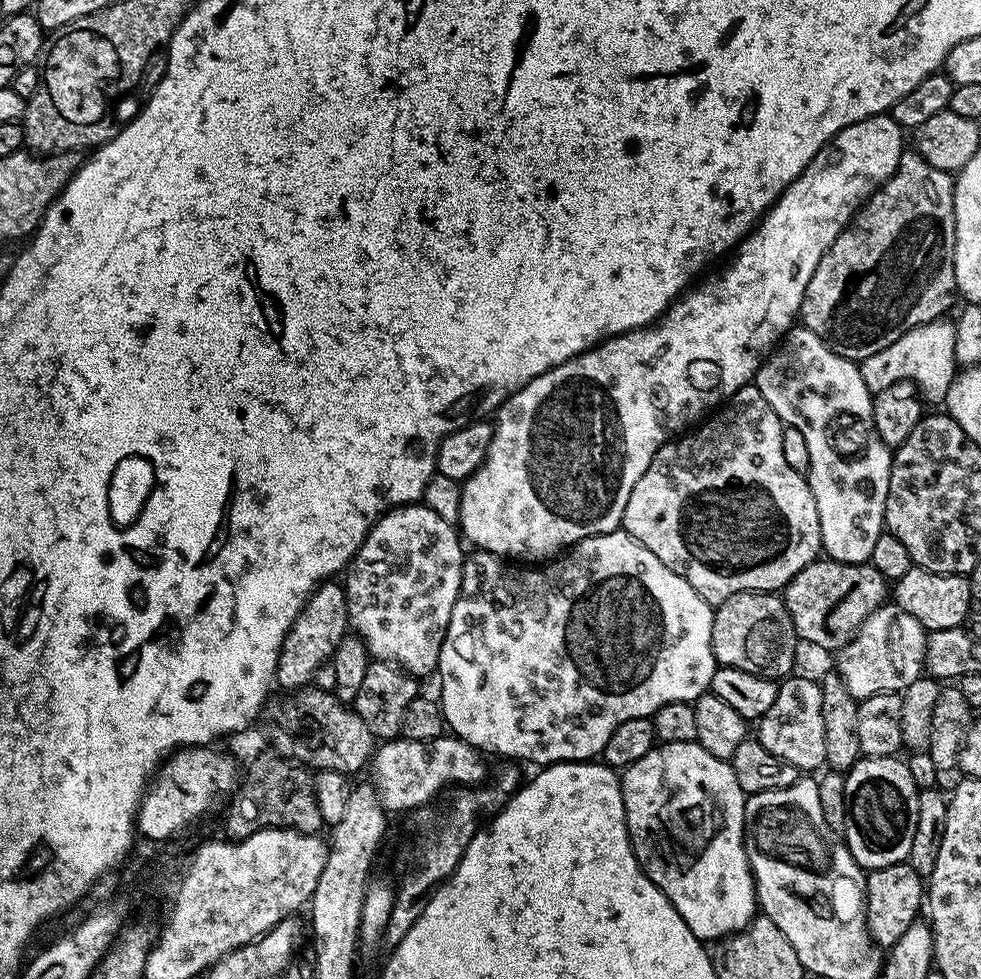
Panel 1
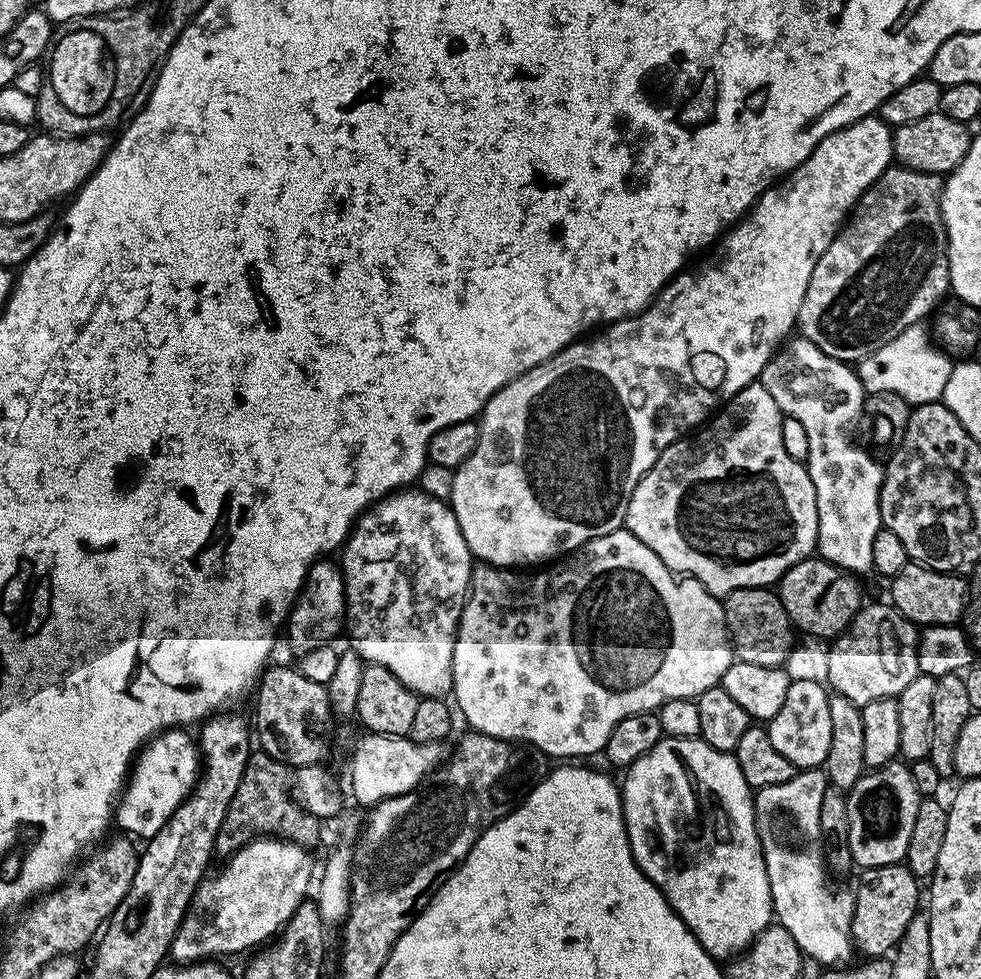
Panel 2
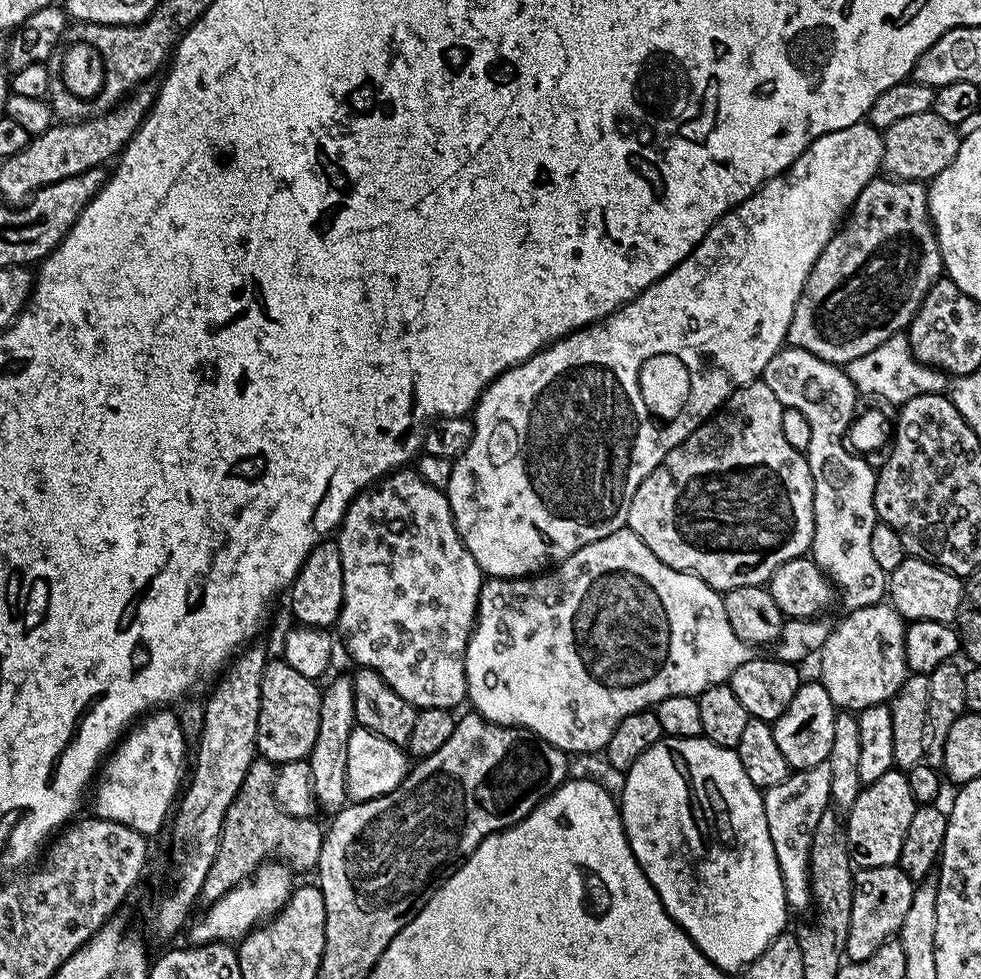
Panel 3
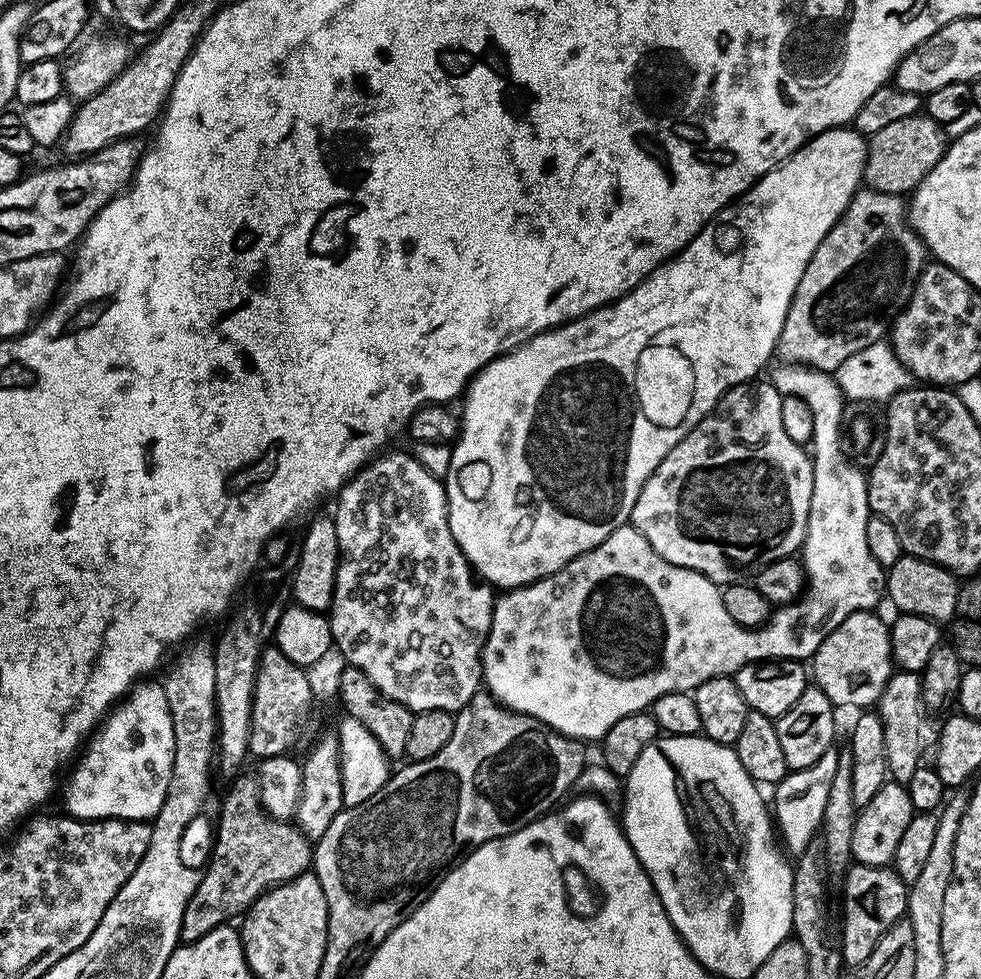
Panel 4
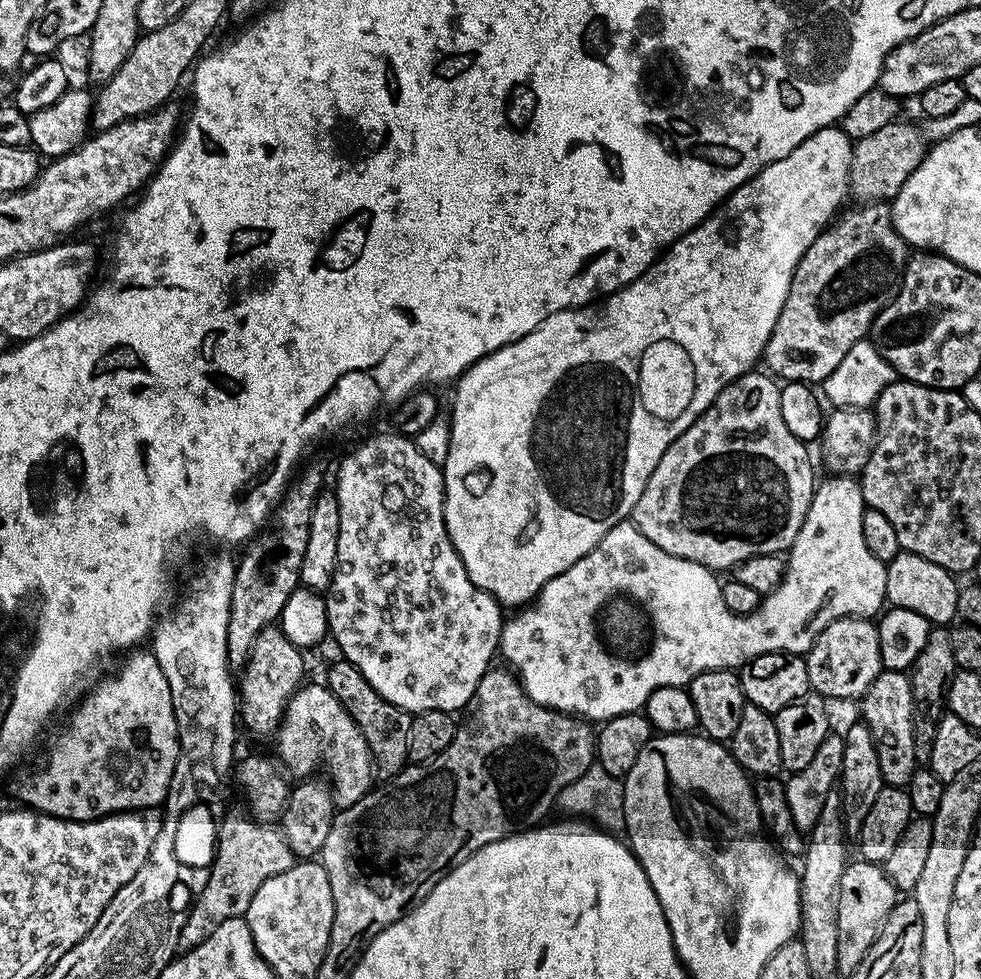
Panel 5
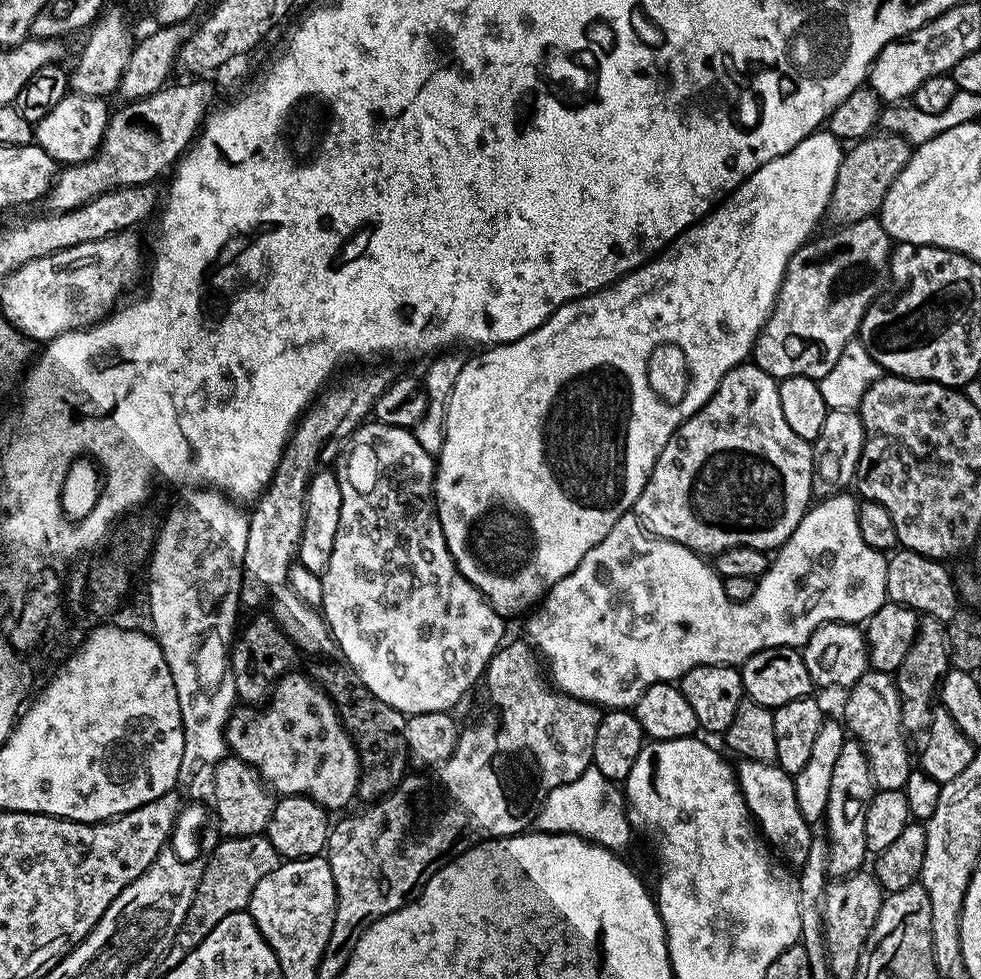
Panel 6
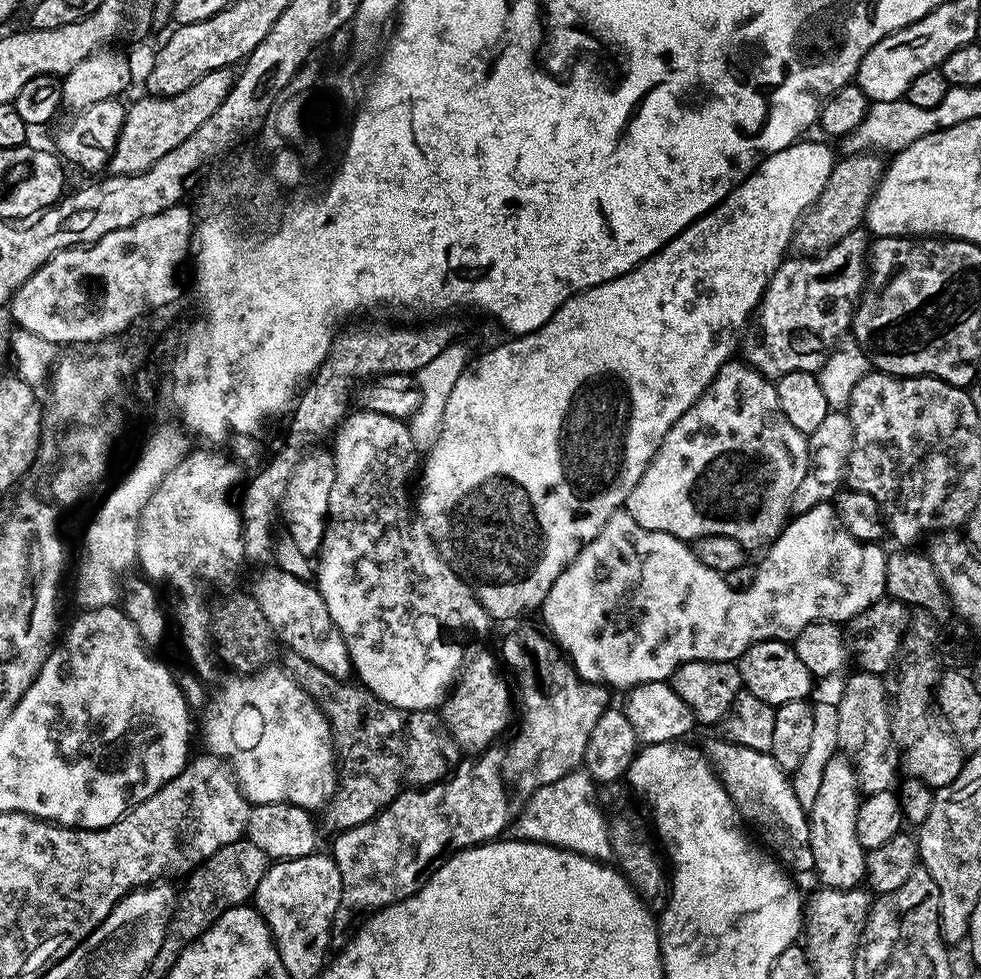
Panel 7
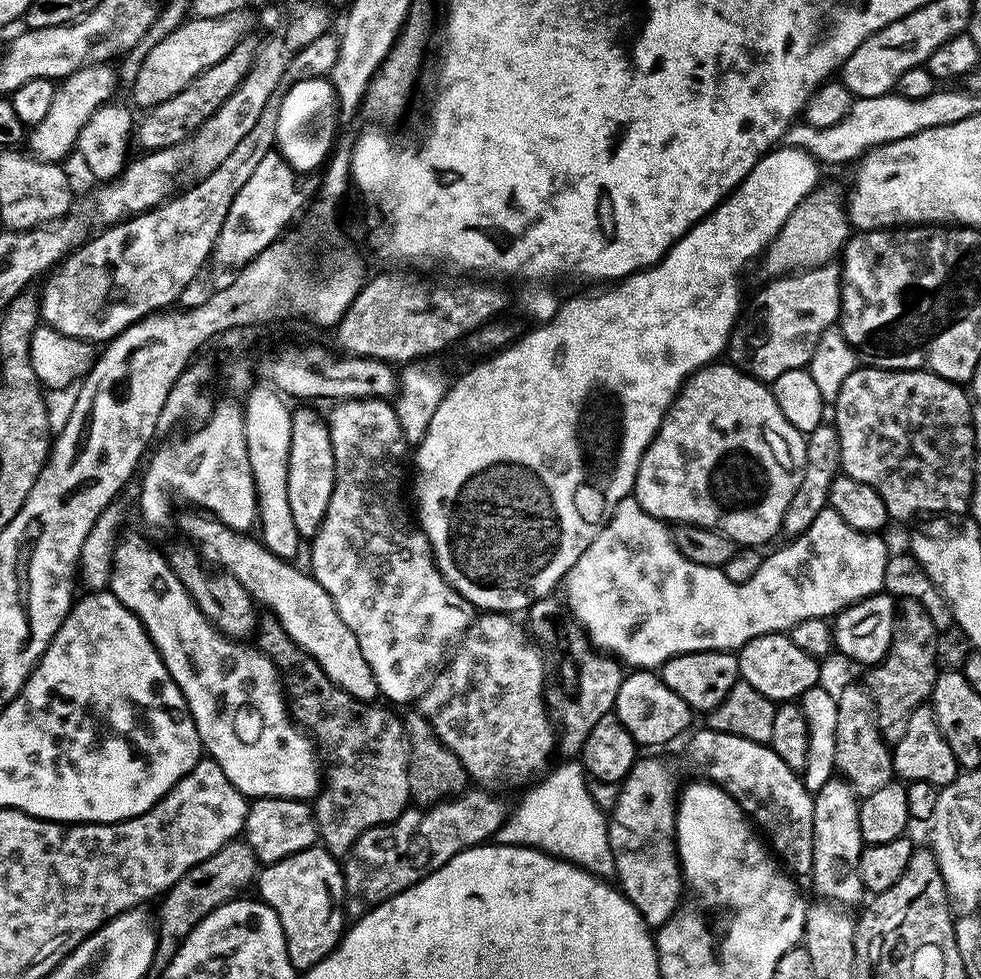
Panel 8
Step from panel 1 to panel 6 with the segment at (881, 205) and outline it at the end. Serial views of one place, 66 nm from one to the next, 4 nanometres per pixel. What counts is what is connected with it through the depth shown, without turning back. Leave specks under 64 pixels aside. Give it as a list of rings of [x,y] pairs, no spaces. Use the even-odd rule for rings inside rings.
[[[867,216],[832,231],[836,232],[821,240],[813,239],[803,244],[790,258],[772,312],[758,334],[756,345],[752,347],[751,359],[766,374],[775,376],[777,381],[791,376],[805,376],[819,382],[826,374],[830,374],[846,342],[857,339],[866,310],[877,303],[876,295],[880,291],[881,295],[889,283],[888,264],[892,261],[894,241],[886,234],[876,216]]]

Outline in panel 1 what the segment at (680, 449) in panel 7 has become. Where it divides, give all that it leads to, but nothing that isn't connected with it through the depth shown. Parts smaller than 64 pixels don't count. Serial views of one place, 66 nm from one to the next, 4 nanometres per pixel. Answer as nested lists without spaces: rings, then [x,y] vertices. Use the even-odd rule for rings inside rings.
[[[749,382],[743,388],[739,388],[727,403],[717,407],[703,423],[696,427],[677,435],[667,444],[660,445],[650,466],[646,466],[646,474],[642,474],[638,482],[634,482],[634,490],[630,490],[630,498],[626,498],[626,510],[622,521],[623,531],[629,532],[638,542],[642,542],[642,546],[646,546],[646,550],[650,550],[650,554],[657,556],[666,566],[670,566],[670,570],[686,578],[686,582],[690,582],[690,586],[698,590],[698,594],[707,604],[713,606],[721,604],[723,600],[730,598],[730,594],[739,592],[779,593],[788,585],[790,578],[798,574],[798,570],[810,566],[810,562],[817,560],[822,552],[818,506],[814,502],[814,494],[810,490],[805,473],[798,472],[787,465],[786,458],[782,455],[782,434],[786,425],[778,418],[770,402],[762,398],[762,390],[758,390],[755,383]]]

